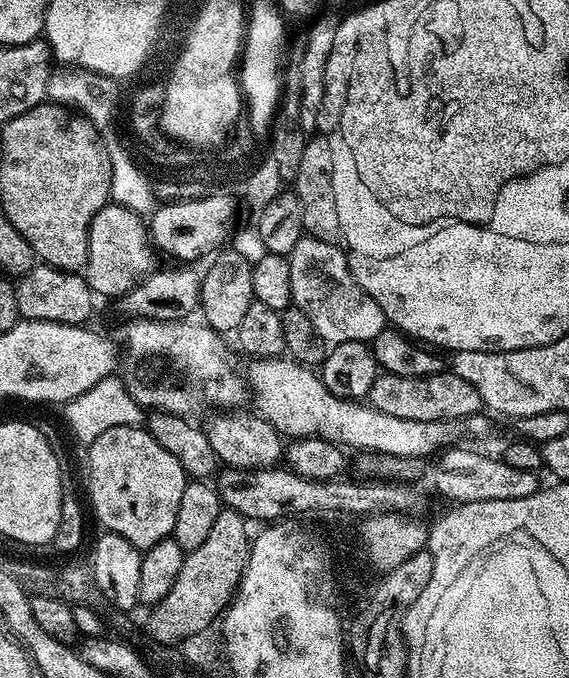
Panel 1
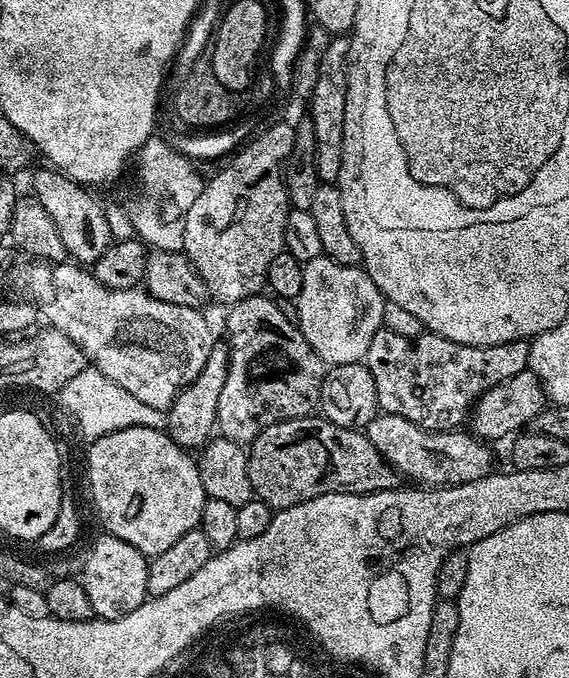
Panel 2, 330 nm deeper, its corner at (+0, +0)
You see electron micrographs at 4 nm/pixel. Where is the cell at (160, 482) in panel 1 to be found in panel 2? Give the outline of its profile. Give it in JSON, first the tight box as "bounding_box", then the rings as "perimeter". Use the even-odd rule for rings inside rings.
{"bounding_box":[89,428,206,558],"perimeter":[[[127,428],[98,437],[89,448],[92,504],[107,535],[117,536],[151,558],[174,546],[182,534],[199,525],[206,497],[197,461],[178,447],[167,431]]]}

